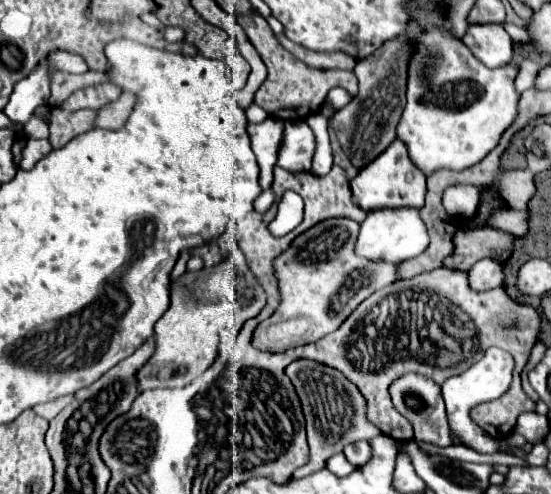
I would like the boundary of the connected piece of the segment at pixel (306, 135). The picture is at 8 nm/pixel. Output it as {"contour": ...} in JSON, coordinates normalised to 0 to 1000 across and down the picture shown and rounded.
{"contour":[[[519,245],[515,289],[505,310],[505,334],[519,346],[563,346],[574,306],[574,277],[555,245]]]}

